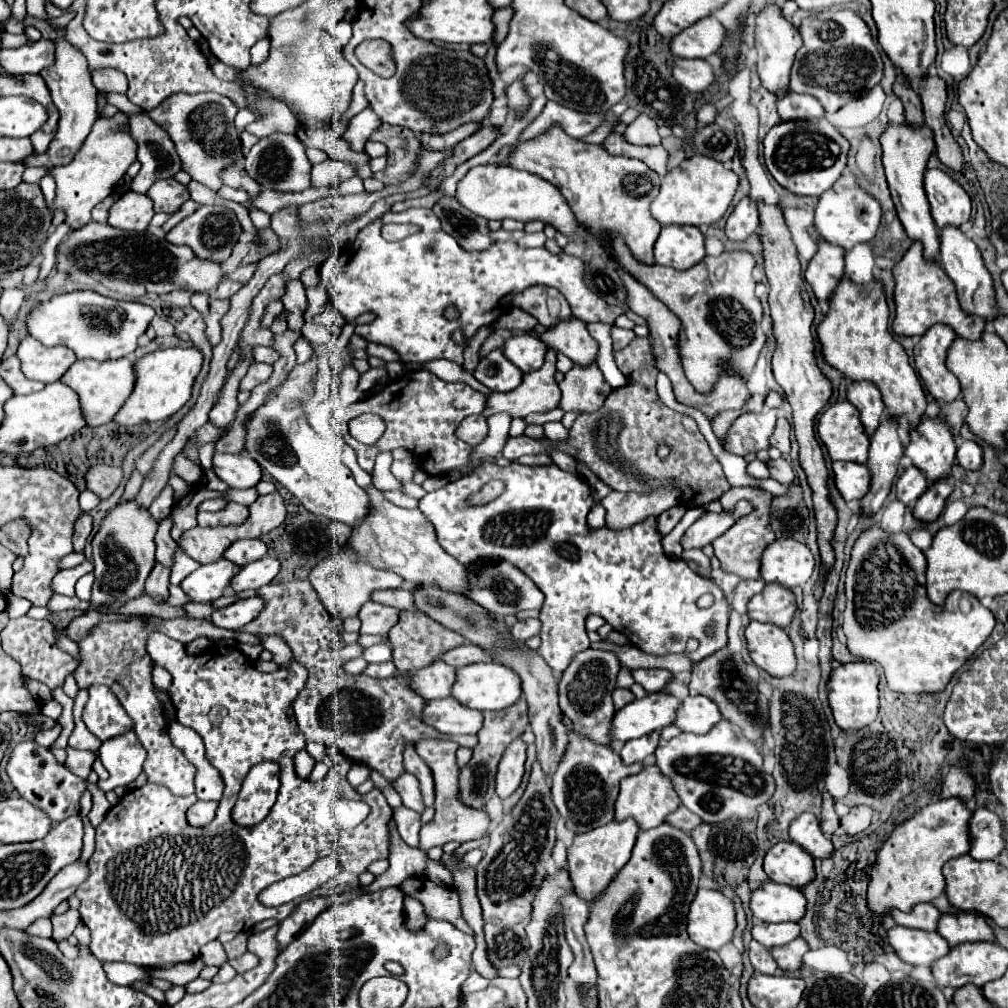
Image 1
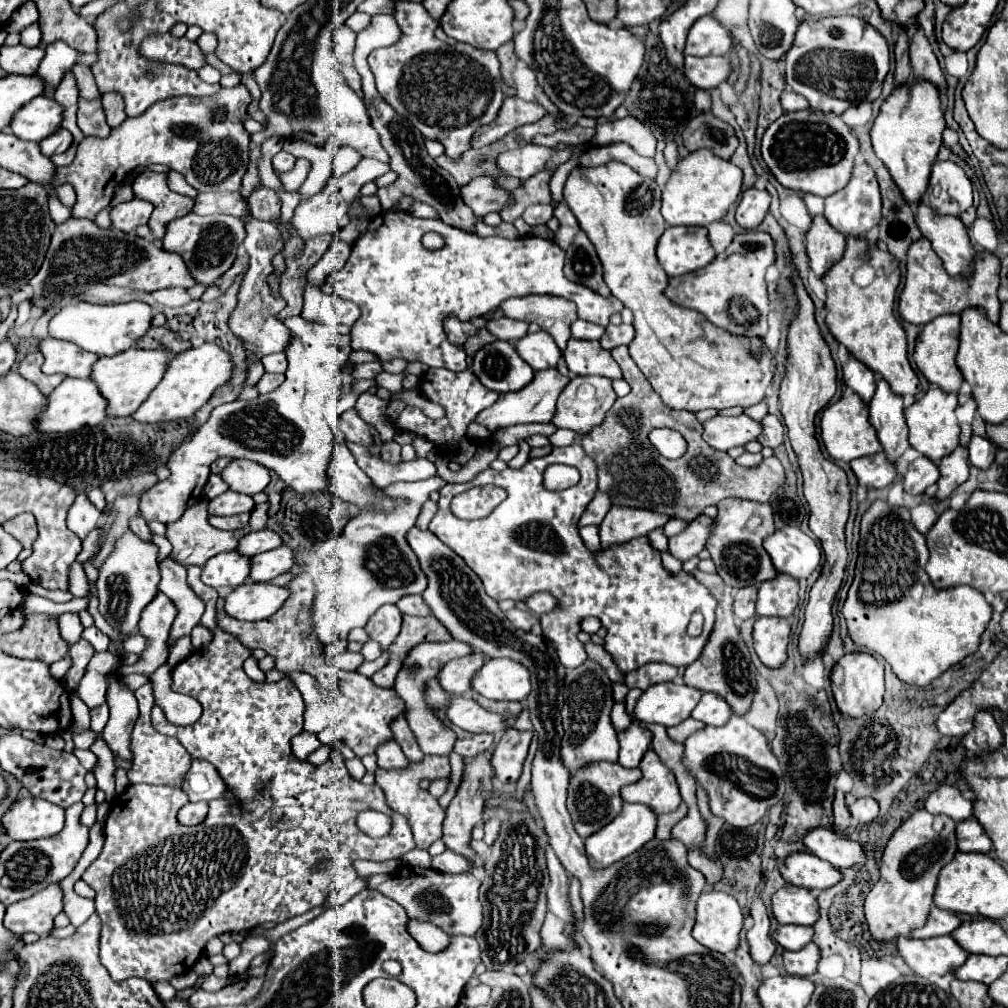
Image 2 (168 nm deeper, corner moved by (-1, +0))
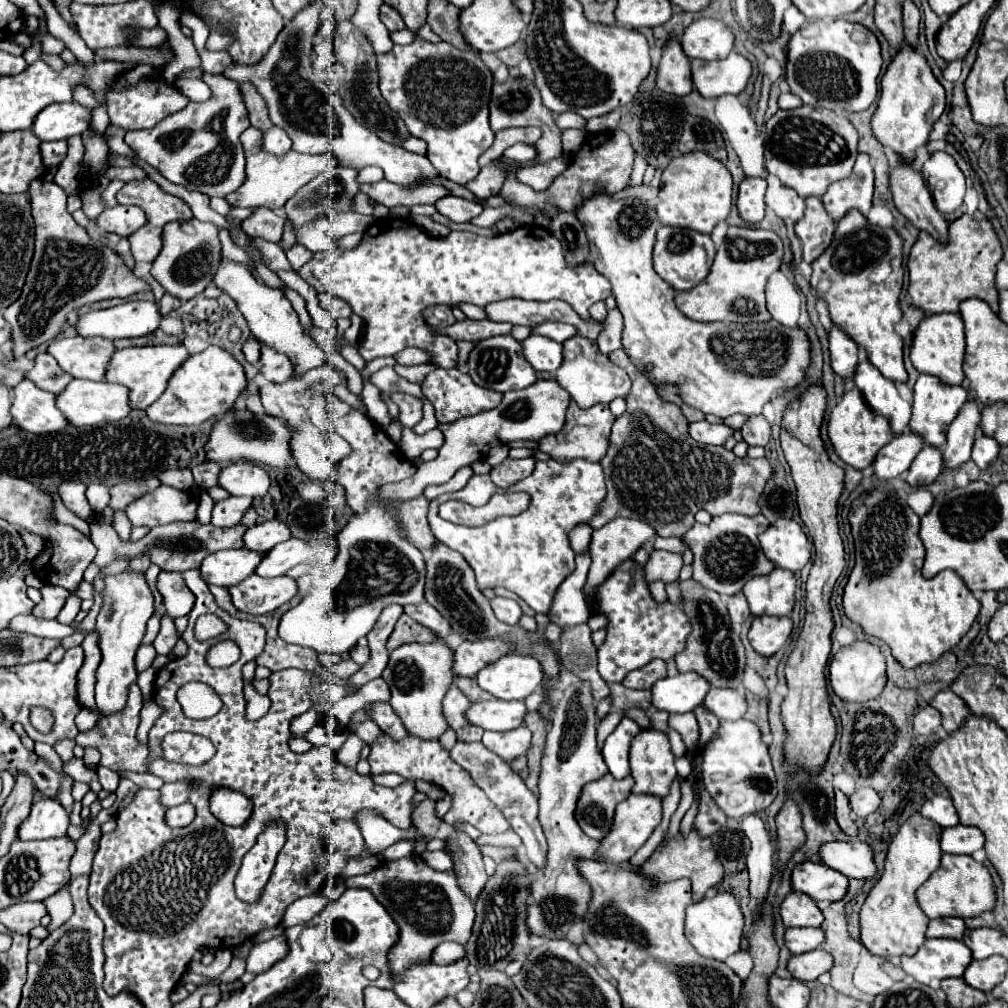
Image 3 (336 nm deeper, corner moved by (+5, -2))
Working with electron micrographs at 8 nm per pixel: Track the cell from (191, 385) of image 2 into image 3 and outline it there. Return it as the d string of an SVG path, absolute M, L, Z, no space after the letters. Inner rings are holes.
M207 347L205 351L191 355L181 369L169 381L169 389L147 407L151 421L167 425L199 425L215 415L223 415L233 409L235 399L245 391L247 379L241 363L221 347Z

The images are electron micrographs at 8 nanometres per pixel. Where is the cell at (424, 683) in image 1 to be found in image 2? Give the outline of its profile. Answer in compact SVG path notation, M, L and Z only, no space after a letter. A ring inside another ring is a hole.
M471 653L467 657L449 661L437 673L439 685L449 693L463 695L471 689L471 675L475 675L475 671L481 665L483 665L483 655L479 655L479 653Z

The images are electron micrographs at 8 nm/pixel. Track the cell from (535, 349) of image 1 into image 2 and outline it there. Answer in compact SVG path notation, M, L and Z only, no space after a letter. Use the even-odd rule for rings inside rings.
M537 331L537 333L529 333L521 339L515 341L515 349L519 353L519 357L533 367L533 371L541 371L541 369L549 369L555 367L561 351L555 345L555 341L551 339L551 335L547 335L545 331Z

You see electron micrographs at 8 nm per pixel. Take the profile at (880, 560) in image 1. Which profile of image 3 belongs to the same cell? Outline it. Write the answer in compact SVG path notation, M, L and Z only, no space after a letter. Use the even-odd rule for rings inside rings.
M865 491L851 503L849 525L855 539L855 567L845 585L845 615L853 623L859 623L867 635L883 639L891 647L893 657L905 669L913 669L925 661L935 661L935 657L941 657L941 653L957 645L957 641L973 625L979 613L979 601L973 597L967 585L963 585L961 577L951 569L941 571L933 579L925 579L921 575L921 557L925 555L925 549L919 539L919 517L905 503L905 499L895 491Z

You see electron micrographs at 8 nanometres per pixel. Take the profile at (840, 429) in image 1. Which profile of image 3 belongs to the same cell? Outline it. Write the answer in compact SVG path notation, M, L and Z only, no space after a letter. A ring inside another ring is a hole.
M853 387L843 395L843 399L833 407L829 417L829 437L837 451L837 455L853 465L855 469L867 469L873 465L879 449L893 439L893 431L889 421L885 421L883 415L877 415L861 397L859 389Z

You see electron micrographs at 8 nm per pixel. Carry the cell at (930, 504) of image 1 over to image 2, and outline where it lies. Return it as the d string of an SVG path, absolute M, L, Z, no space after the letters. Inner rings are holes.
M957 447L955 453L947 455L947 459L939 461L939 471L941 477L937 481L937 493L935 499L943 501L947 499L961 483L967 481L969 477L969 467L967 467L967 449L965 447Z

